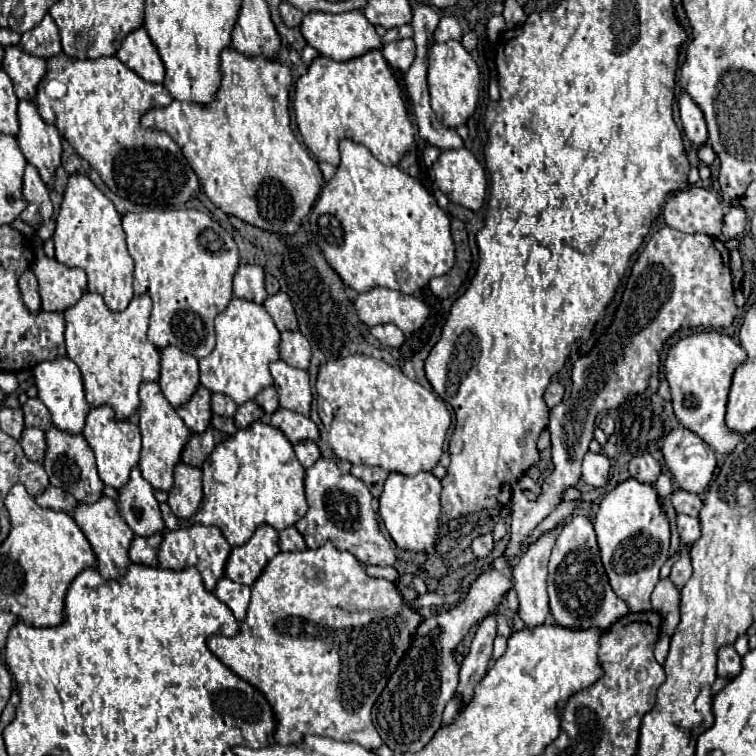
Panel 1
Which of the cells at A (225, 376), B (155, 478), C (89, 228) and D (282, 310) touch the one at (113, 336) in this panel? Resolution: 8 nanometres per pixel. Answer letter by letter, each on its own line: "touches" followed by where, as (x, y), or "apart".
A: apart
B: touches (138, 391)
C: touches (105, 301)
D: apart

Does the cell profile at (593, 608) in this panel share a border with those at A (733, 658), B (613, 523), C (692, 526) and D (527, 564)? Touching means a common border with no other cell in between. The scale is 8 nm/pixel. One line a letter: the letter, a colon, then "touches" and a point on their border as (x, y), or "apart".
A: apart
B: touches (605, 571)
C: apart
D: touches (547, 574)

